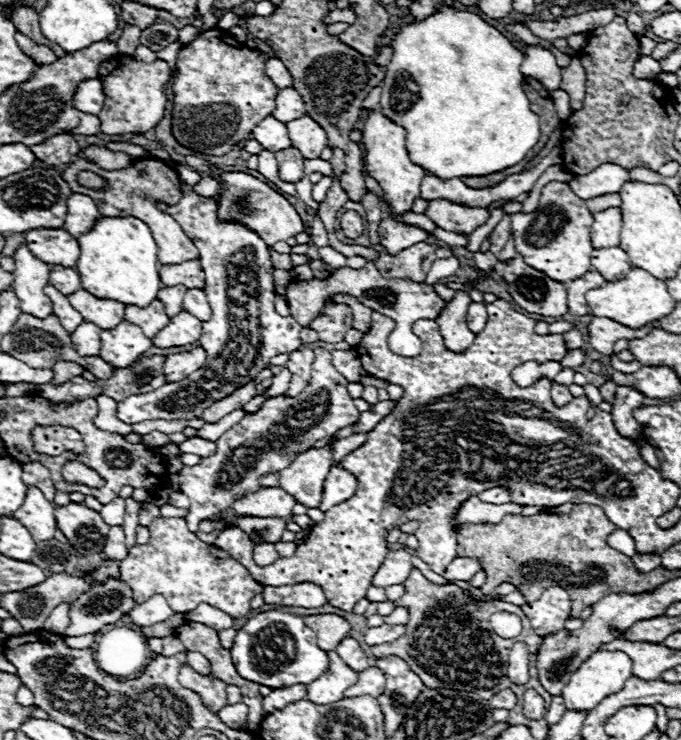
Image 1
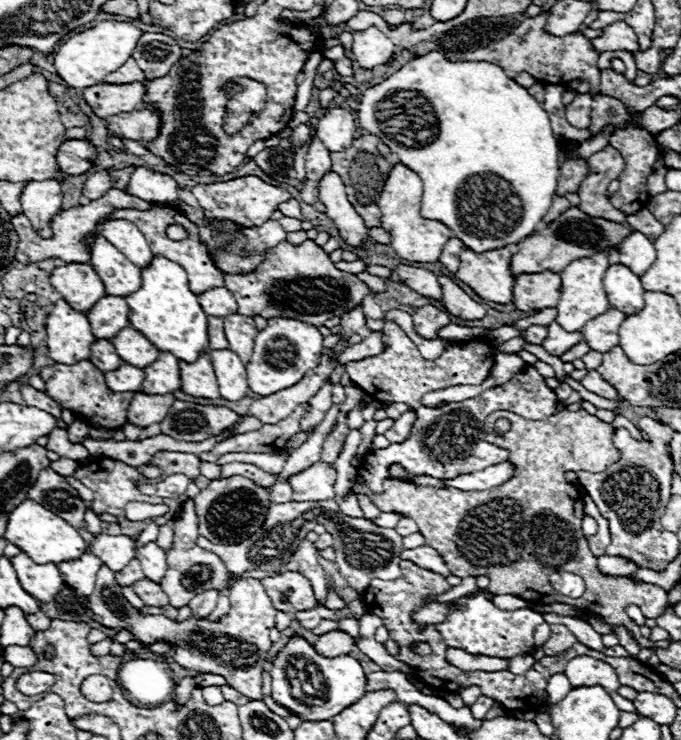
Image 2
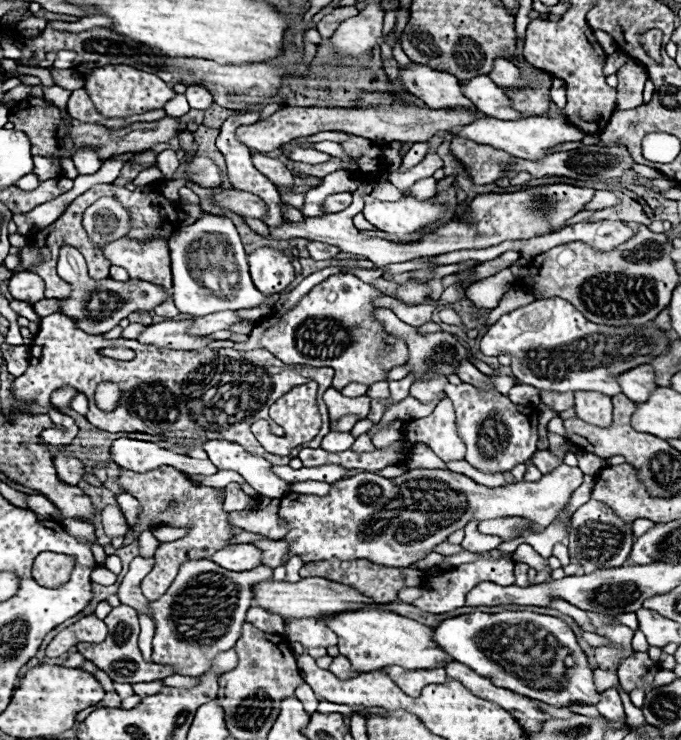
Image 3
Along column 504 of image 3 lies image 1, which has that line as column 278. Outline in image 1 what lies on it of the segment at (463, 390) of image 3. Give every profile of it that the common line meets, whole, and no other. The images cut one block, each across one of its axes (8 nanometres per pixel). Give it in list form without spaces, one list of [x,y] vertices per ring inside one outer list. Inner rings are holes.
[[[318,346],[318,348],[314,348],[314,354],[316,354],[316,360],[314,360],[314,368],[312,368],[312,378],[310,378],[308,386],[296,398],[276,396],[276,398],[266,400],[256,414],[244,416],[238,424],[234,424],[226,434],[222,434],[216,440],[218,450],[214,456],[206,456],[206,458],[202,458],[200,464],[184,466],[180,470],[180,474],[178,474],[180,492],[184,492],[190,498],[190,512],[186,516],[186,522],[192,532],[198,530],[198,524],[204,518],[210,518],[210,516],[230,508],[234,500],[240,500],[240,498],[260,490],[260,484],[258,484],[260,476],[288,468],[288,464],[300,452],[306,452],[314,442],[318,442],[320,438],[328,438],[328,436],[336,434],[338,430],[342,430],[344,426],[350,426],[352,422],[358,420],[360,412],[356,410],[354,400],[348,396],[348,390],[346,390],[348,380],[334,370],[334,366],[330,362],[330,352]]]

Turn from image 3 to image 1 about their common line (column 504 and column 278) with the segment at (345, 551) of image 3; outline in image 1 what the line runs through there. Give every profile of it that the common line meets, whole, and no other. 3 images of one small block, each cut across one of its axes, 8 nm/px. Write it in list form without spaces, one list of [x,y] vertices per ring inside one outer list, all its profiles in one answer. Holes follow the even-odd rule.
[[[274,486],[274,488],[260,488],[260,492],[236,500],[232,504],[232,510],[244,516],[286,518],[290,516],[294,504],[296,500],[288,492],[284,492],[280,486]]]

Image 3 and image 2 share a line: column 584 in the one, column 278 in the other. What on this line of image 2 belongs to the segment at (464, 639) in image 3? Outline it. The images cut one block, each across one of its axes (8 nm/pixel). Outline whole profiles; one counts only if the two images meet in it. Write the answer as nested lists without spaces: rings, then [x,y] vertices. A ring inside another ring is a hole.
[[[290,638],[274,660],[272,698],[302,720],[330,720],[366,694],[366,674],[352,656],[324,658],[304,638]]]

